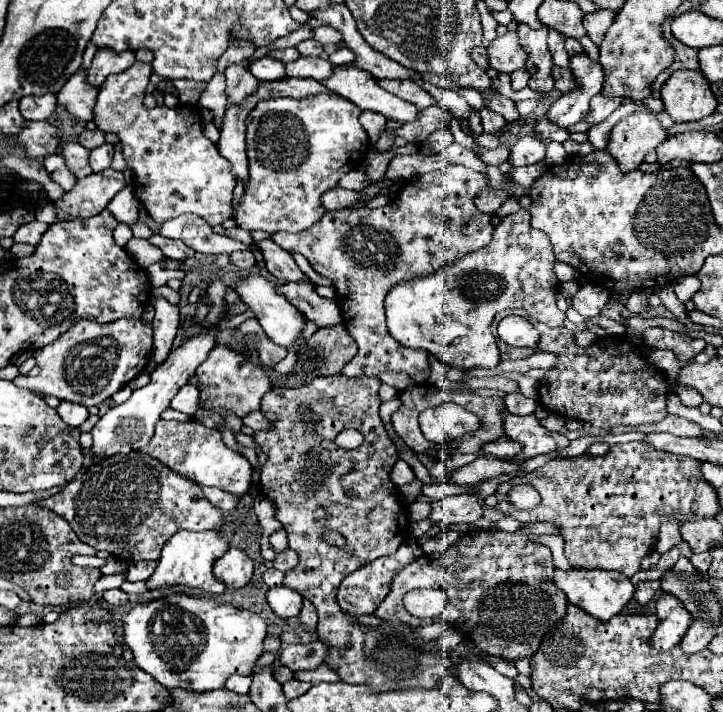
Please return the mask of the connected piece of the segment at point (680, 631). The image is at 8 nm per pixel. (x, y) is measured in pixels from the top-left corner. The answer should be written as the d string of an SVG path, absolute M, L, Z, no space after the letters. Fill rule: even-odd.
M668 592L660 594L660 598L656 602L656 614L658 614L660 622L658 622L654 636L650 638L650 644L652 644L652 648L662 650L662 652L672 650L676 644L680 644L680 640L682 640L686 628L692 624L694 616L684 608L684 604L676 596L672 596Z

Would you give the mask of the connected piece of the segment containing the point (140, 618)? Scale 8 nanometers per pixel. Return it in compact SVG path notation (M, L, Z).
M174 594L148 604L136 604L122 616L124 642L134 652L136 664L168 690L220 690L232 674L252 676L254 664L264 652L266 622L258 614L216 604L208 598Z

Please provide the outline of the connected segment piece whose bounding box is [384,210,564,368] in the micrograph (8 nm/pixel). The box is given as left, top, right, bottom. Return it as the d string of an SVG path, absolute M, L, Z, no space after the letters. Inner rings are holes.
M528 210L508 214L494 228L488 246L428 276L396 284L384 300L388 332L400 344L424 348L450 366L494 368L500 362L500 352L490 324L502 310L522 308L530 318L546 326L562 326L564 312L554 302L558 292L558 278L552 270L554 260L546 234L530 226Z

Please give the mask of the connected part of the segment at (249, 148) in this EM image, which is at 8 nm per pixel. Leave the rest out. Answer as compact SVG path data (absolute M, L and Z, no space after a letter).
M320 94L308 96L304 100L296 98L270 98L260 100L256 108L248 114L246 120L246 154L248 154L248 184L244 188L244 196L236 206L234 220L240 228L264 230L264 232L302 232L316 224L324 216L324 206L320 196L338 186L340 178L356 170L364 164L366 154L370 150L370 140L366 130L362 128L358 116L362 114L356 104L336 96L336 94Z

